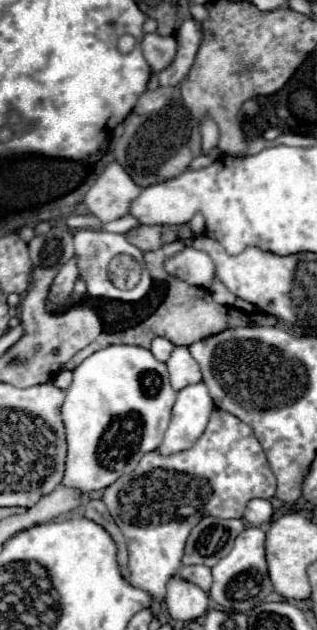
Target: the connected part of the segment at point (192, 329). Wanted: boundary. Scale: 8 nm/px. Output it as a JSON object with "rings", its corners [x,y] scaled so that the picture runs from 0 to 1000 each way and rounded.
{"rings":[[[599,457],[599,470],[587,476],[574,476],[574,470],[549,470],[549,473],[530,473],[467,508],[442,511],[435,517],[423,521],[404,521],[391,527],[360,527],[360,530],[334,530],[322,527],[290,546],[278,546],[265,556],[252,556],[221,575],[208,575],[196,581],[196,587],[233,587],[265,568],[278,568],[284,562],[334,552],[334,549],[353,549],[353,546],[416,546],[416,549],[448,549],[448,552],[473,552],[473,543],[492,537],[492,533],[511,533],[511,537],[530,537],[549,549],[599,549],[606,543],[625,543],[637,537],[656,537],[669,530],[688,530],[688,527],[707,527],[719,521],[744,521],[744,517],[864,517],[877,508],[852,498],[833,498],[833,495],[814,495],[814,498],[770,498],[732,486],[700,486],[688,479],[669,476],[662,463],[644,460],[644,457]]]}

